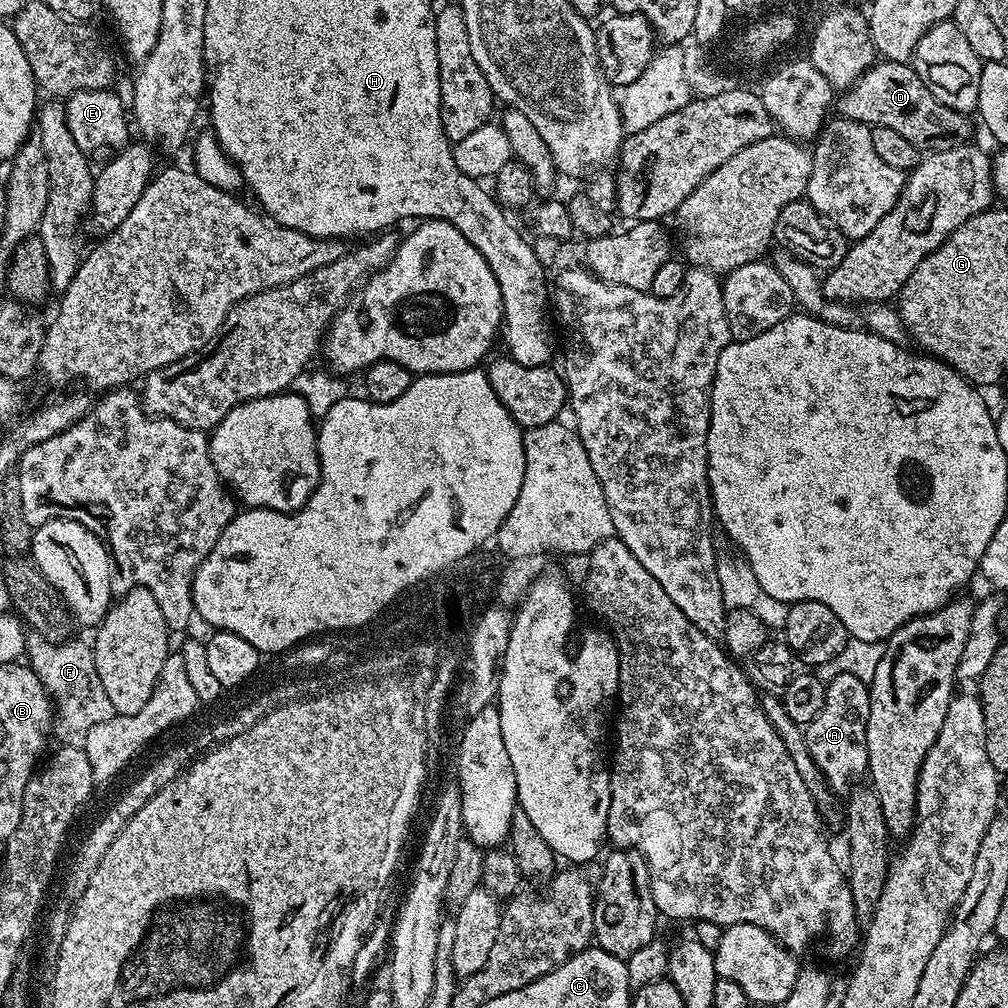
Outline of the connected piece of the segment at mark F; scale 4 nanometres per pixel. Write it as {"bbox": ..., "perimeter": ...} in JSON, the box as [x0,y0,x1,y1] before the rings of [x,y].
{"bbox":[26,634,114,747],"perimeter":[[[35,634],[29,635],[26,640],[27,663],[34,666],[42,686],[52,698],[55,739],[57,736],[61,745],[70,747],[81,747],[86,734],[90,734],[98,722],[106,722],[114,715],[110,698],[106,690],[102,690],[102,678],[98,678],[91,647],[83,648],[76,643],[52,644]]]}

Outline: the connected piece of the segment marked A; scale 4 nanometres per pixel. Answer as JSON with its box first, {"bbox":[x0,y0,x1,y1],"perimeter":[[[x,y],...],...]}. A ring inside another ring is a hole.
{"bbox":[804,674,870,794],"perimeter":[[[838,674],[825,683],[824,689],[826,702],[822,702],[818,718],[804,728],[804,741],[829,788],[833,793],[844,794],[853,787],[852,779],[863,777],[868,770],[866,722],[870,718],[870,694],[868,685],[854,674]]]}

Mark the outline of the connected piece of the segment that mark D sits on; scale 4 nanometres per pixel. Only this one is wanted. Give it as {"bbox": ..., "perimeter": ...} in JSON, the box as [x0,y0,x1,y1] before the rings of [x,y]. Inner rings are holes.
{"bbox":[834,59,973,154],"perimeter":[[[881,59],[872,67],[867,68],[849,88],[845,88],[839,93],[834,108],[835,111],[840,111],[837,113],[843,119],[852,120],[856,124],[867,124],[872,128],[890,126],[890,130],[902,134],[902,138],[906,138],[912,145],[918,146],[921,153],[924,154],[950,150],[959,144],[967,144],[973,139],[972,124],[968,121],[971,119],[965,113],[938,102],[938,98],[934,98],[934,94],[930,94],[926,82],[922,82],[922,78],[918,78],[911,63],[899,64],[893,60]]]}

